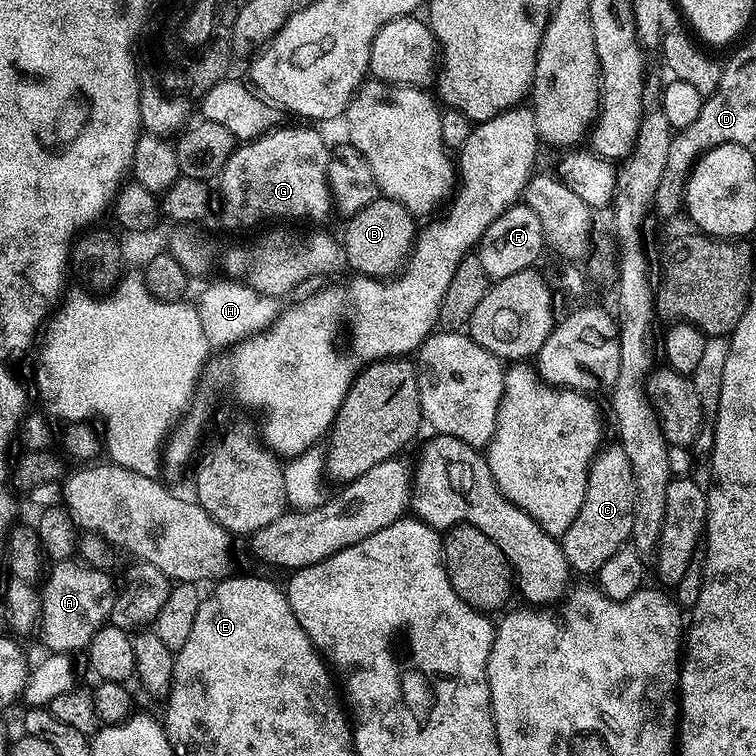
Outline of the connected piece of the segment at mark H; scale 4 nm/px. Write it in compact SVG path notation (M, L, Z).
M220 278L217 284L201 290L200 301L195 301L194 306L198 310L198 319L202 321L209 349L216 350L231 347L237 340L268 328L282 311L281 305L276 304L279 303L275 296L259 293L236 279Z

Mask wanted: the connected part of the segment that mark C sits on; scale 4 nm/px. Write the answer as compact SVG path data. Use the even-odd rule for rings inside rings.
M619 446L605 447L597 452L588 468L586 494L582 498L582 510L578 518L559 537L566 562L573 573L599 573L600 567L618 549L629 543L634 526L636 509L636 487L632 482L632 471L624 449Z

